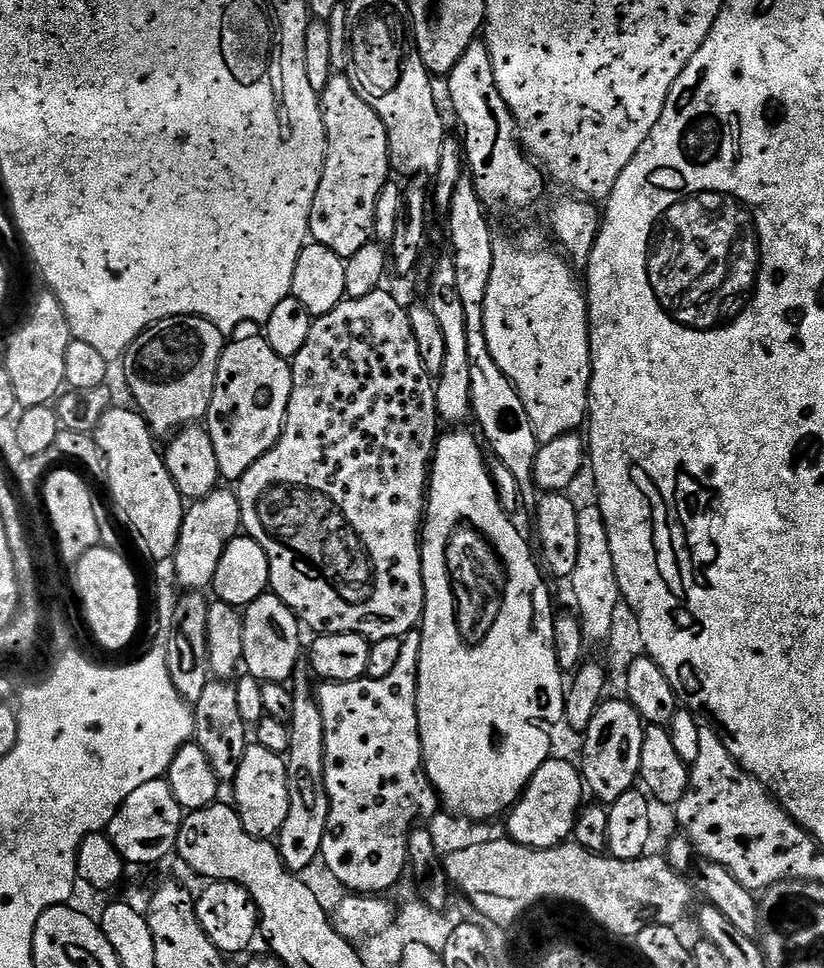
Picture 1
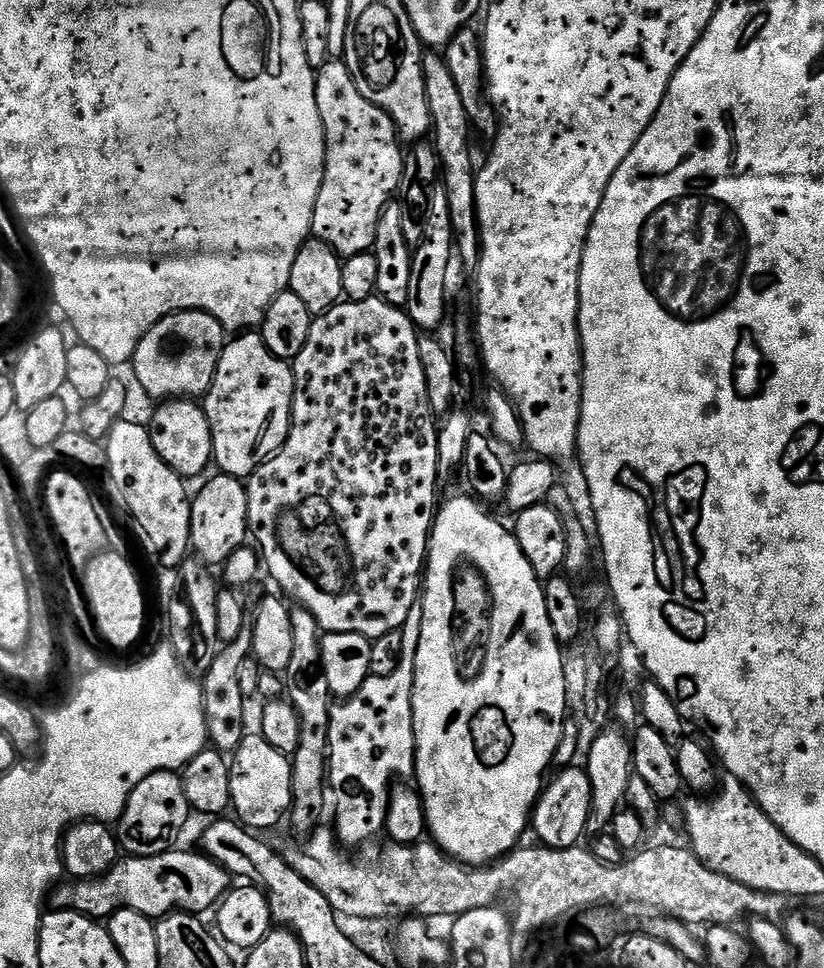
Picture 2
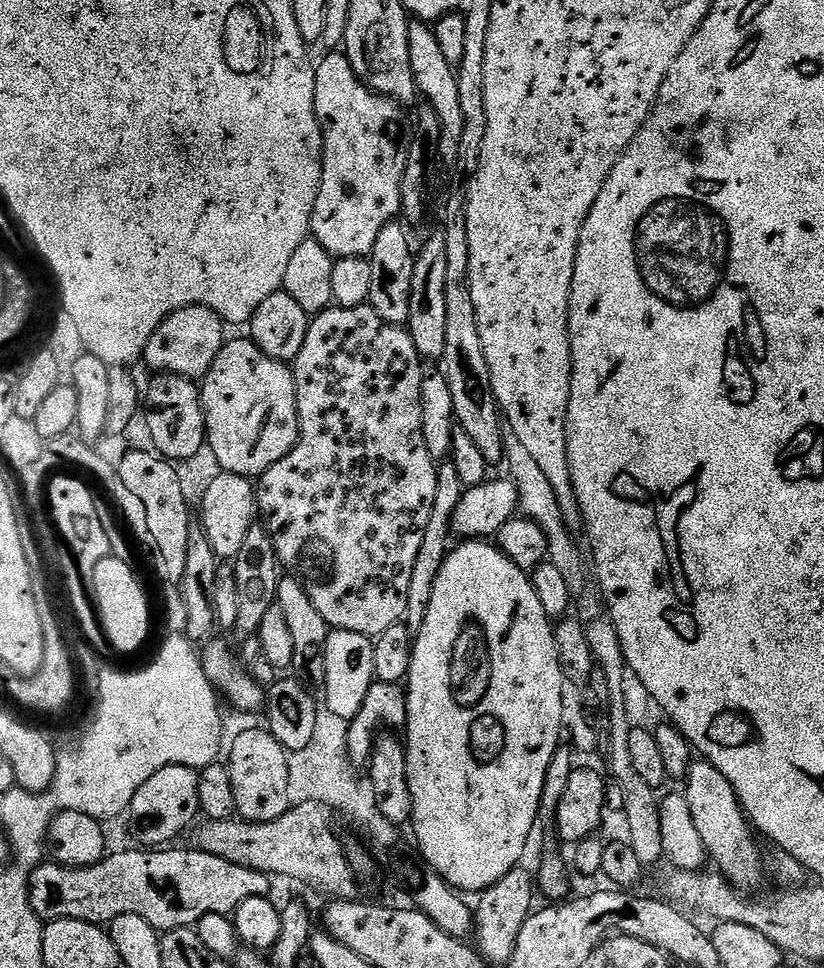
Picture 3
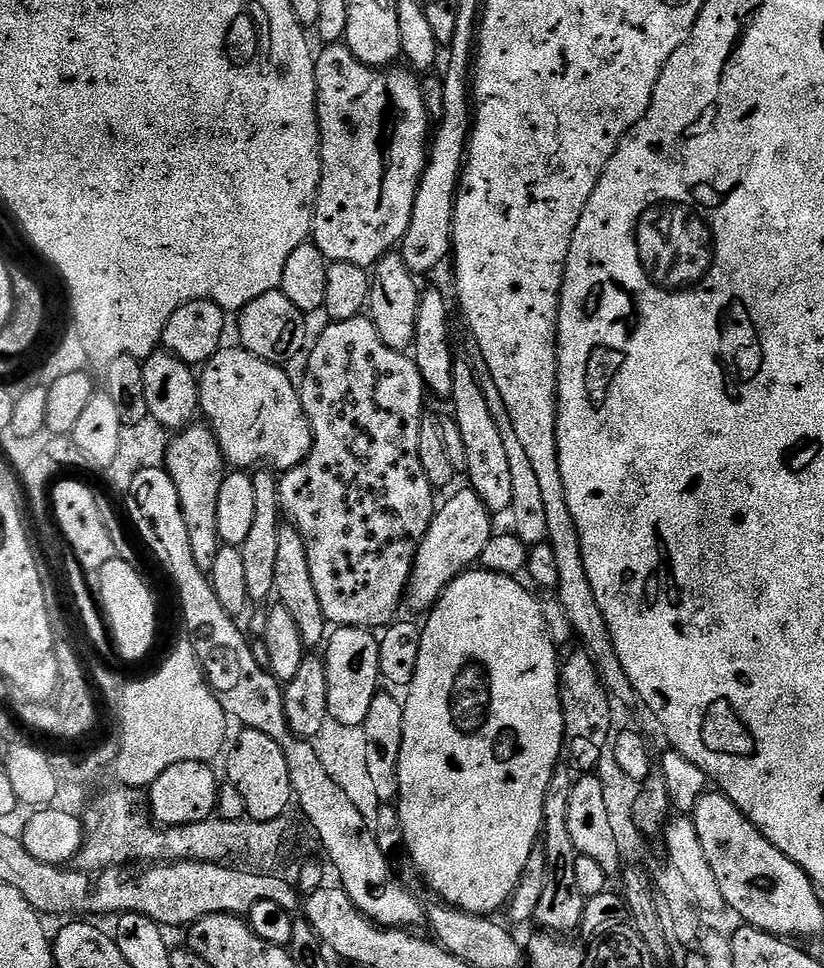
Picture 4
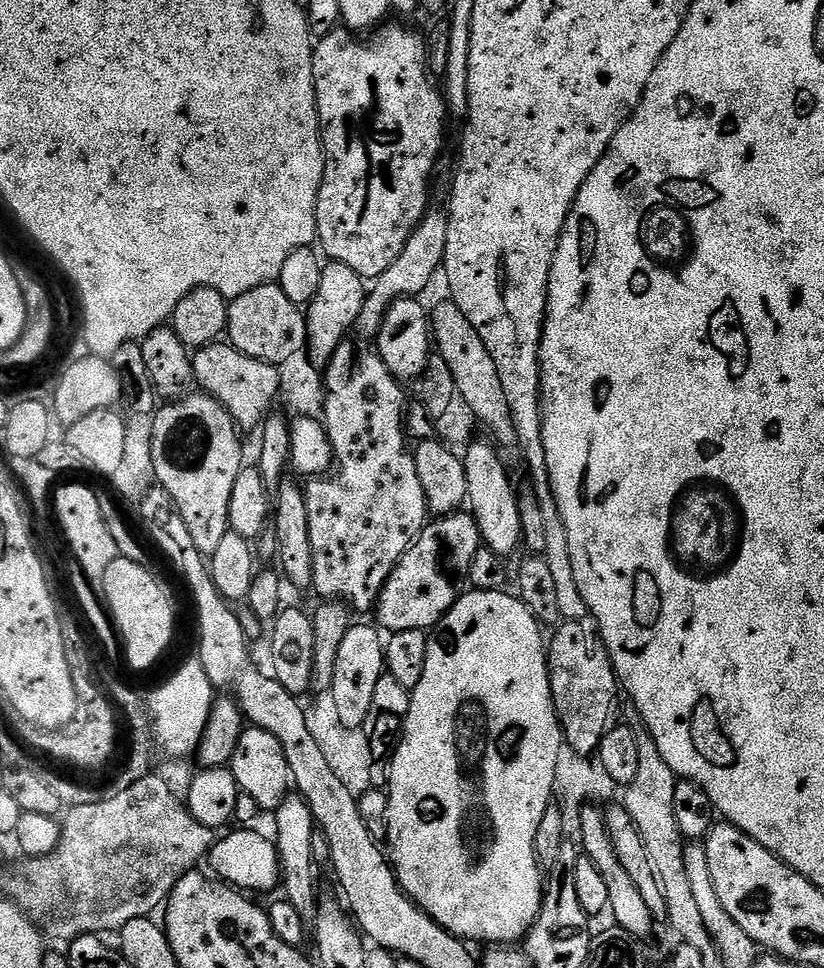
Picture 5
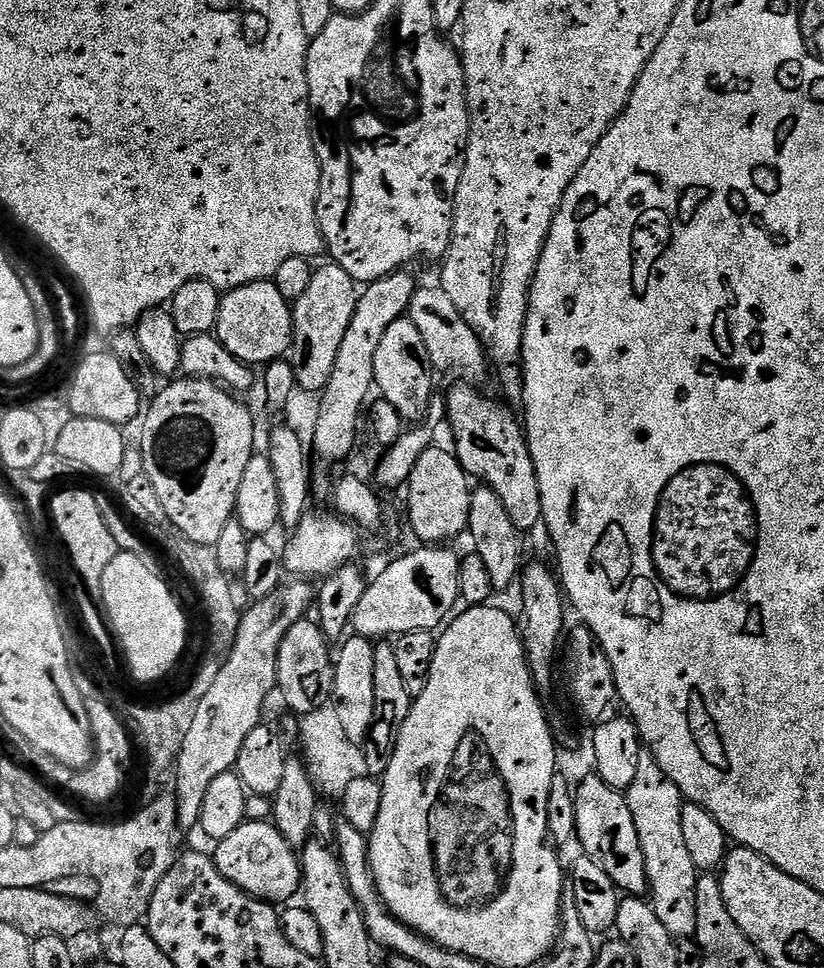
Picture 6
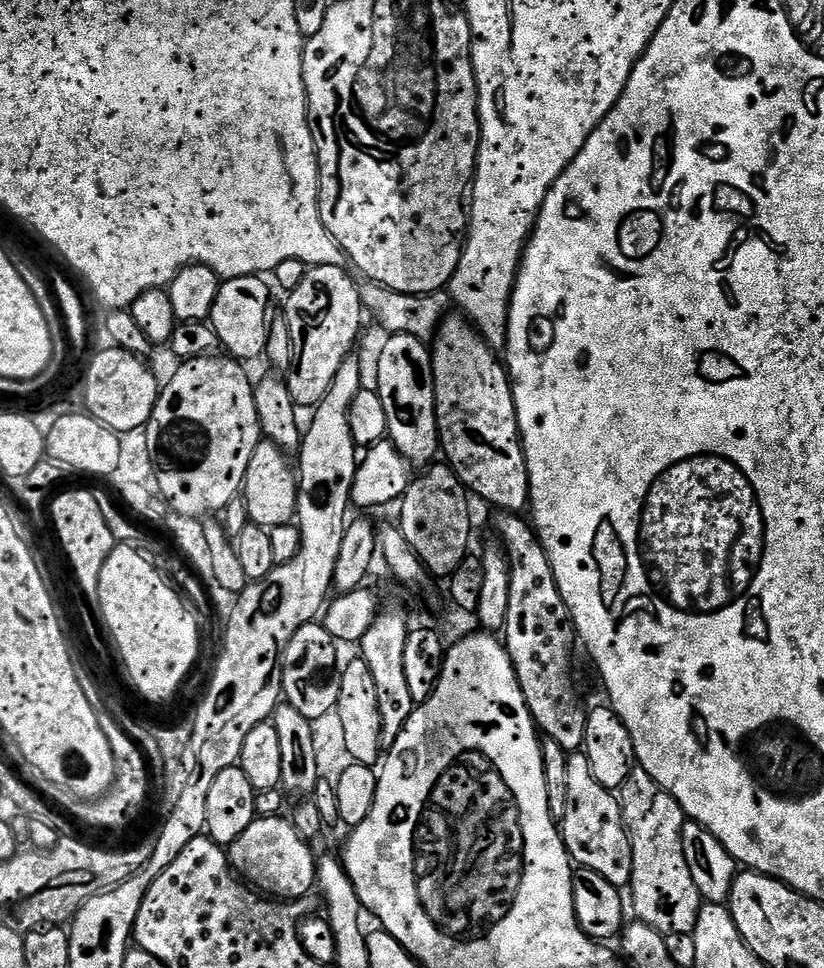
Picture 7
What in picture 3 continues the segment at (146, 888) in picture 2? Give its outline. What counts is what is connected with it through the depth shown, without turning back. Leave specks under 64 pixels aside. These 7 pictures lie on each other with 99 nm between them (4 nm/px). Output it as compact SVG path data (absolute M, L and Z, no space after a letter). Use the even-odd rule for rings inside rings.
M168 846L163 850L135 850L136 852L114 853L115 851L113 851L111 854L105 855L104 859L99 860L94 866L86 866L85 868L67 868L55 862L39 864L28 878L28 900L32 903L34 914L42 922L51 922L53 920L77 920L78 922L86 922L87 924L108 926L111 925L114 918L122 918L122 914L138 914L138 918L146 918L146 922L150 922L150 926L154 926L157 932L163 934L175 928L191 928L199 924L202 918L206 918L210 914L231 917L233 913L235 913L236 908L242 906L242 902L246 902L246 898L258 898L259 896L268 896L269 893L271 893L270 890L273 881L265 872L259 872L258 870L247 868L246 866L238 866L226 858L218 858L209 852L202 852L199 847L196 846L191 846L192 848L176 847L177 846Z

